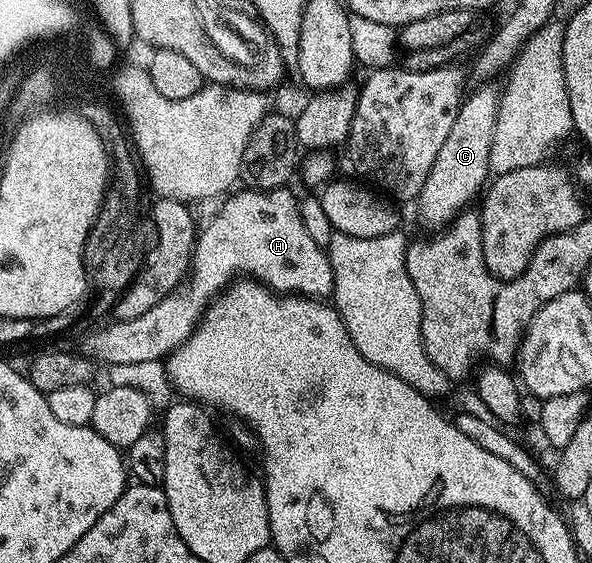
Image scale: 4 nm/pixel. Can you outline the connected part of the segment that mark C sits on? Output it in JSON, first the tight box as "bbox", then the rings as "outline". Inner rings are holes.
{"bbox":[416,83,500,227],"outline":[[[482,83],[474,94],[467,96],[453,120],[448,139],[441,144],[436,161],[428,172],[423,189],[416,198],[418,213],[430,225],[445,227],[467,208],[474,196],[483,192],[490,172],[492,155],[492,135],[496,132],[496,119],[500,104],[500,89],[494,83]],[[483,184],[483,185],[482,185]]]}

